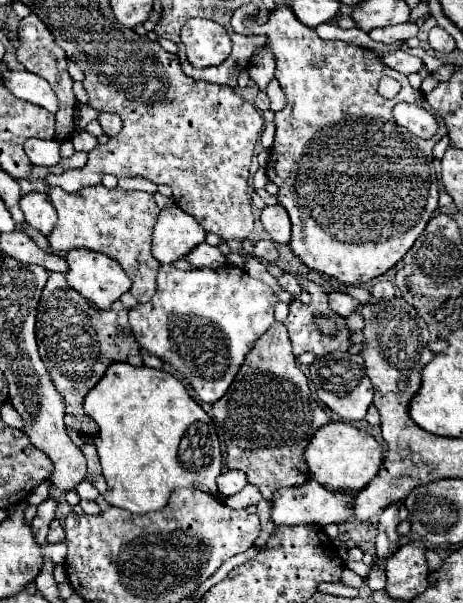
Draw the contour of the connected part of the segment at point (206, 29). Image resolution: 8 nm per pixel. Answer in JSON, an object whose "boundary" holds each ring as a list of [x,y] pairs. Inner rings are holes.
{"boundary":[[[192,18],[182,28],[182,42],[186,46],[186,56],[194,66],[212,66],[228,58],[232,42],[224,26]]]}

